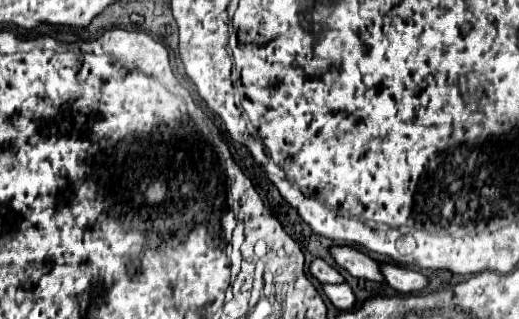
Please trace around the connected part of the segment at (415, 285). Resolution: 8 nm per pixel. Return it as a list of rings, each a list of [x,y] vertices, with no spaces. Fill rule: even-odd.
[[[379,263],[381,267],[381,275],[383,279],[397,291],[401,293],[411,293],[411,291],[419,291],[427,285],[427,277],[413,271],[413,269],[405,269],[399,265],[391,265],[391,263]]]

